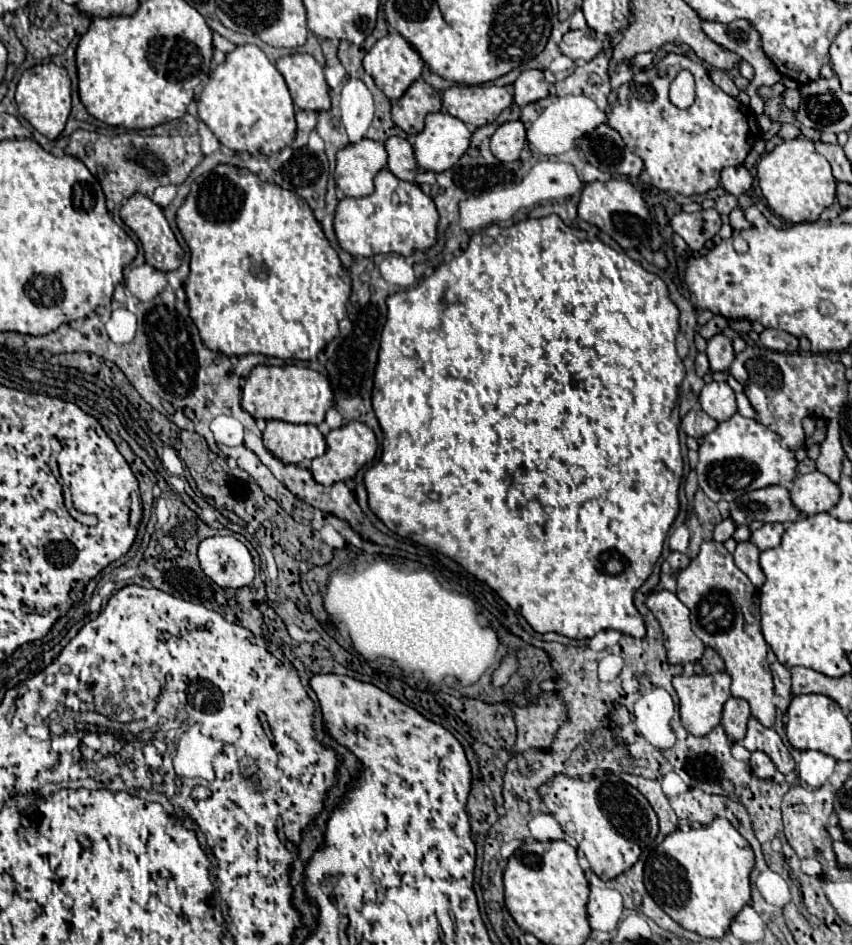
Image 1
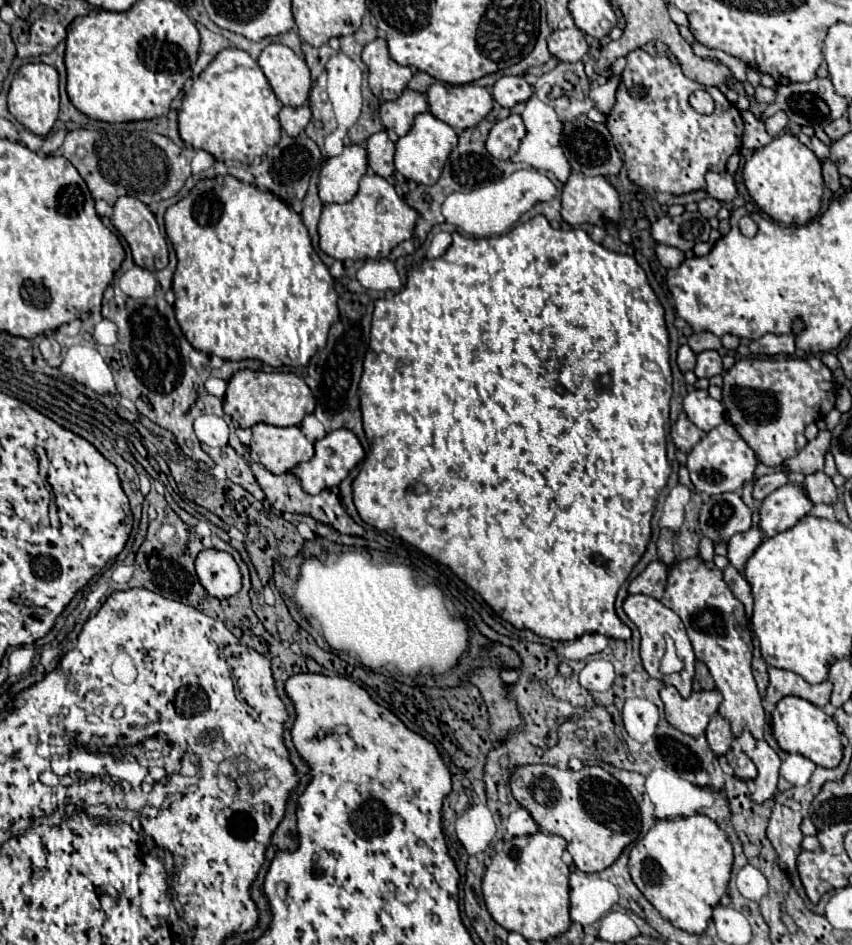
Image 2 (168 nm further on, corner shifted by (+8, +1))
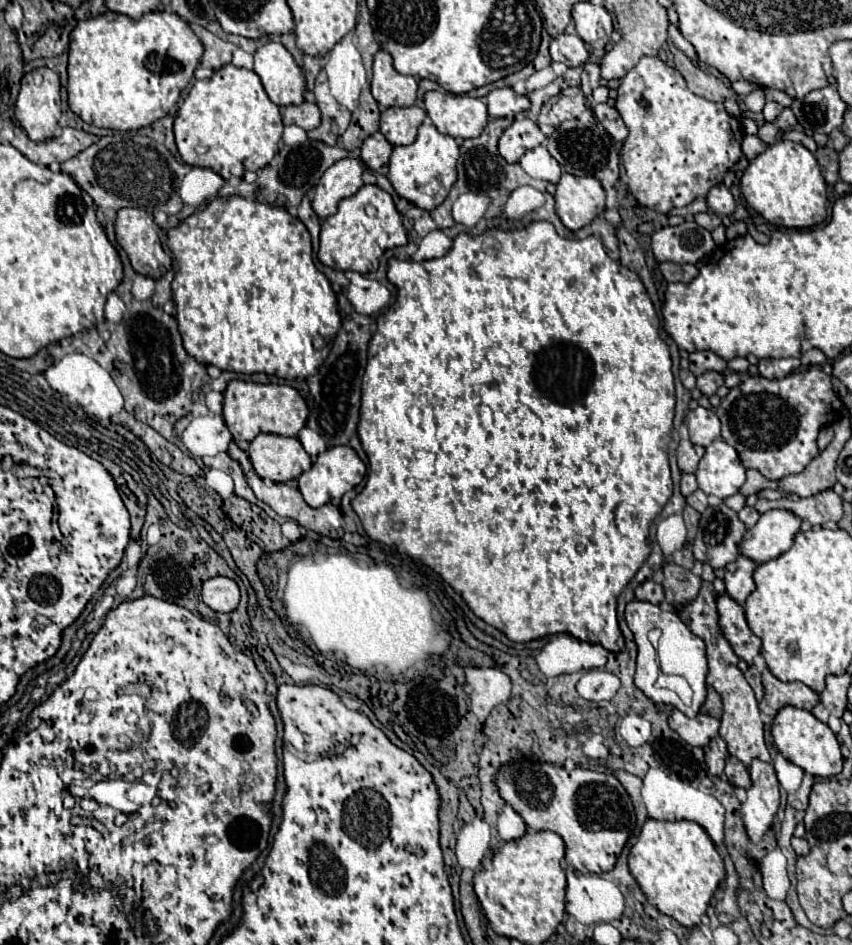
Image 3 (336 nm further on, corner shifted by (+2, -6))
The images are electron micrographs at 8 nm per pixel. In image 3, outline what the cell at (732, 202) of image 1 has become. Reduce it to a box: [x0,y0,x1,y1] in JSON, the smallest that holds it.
[694,211,722,231]

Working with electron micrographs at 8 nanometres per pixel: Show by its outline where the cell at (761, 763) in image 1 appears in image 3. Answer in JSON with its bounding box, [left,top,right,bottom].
[724,757,752,789]

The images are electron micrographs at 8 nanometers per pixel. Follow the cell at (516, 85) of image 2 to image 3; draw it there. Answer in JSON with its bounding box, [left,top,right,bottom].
[486,87,530,117]

